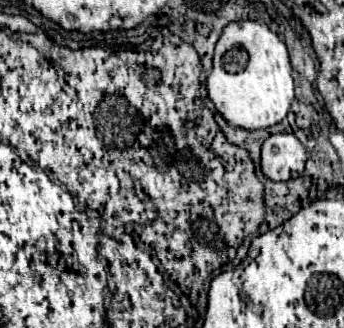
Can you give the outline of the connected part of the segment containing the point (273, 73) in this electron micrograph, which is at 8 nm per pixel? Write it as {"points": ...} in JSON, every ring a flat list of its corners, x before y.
{"points":[[232,21,216,43,214,67,206,81,208,97,232,127,264,129,280,123,294,99,292,65,288,49,268,25,258,21]]}

